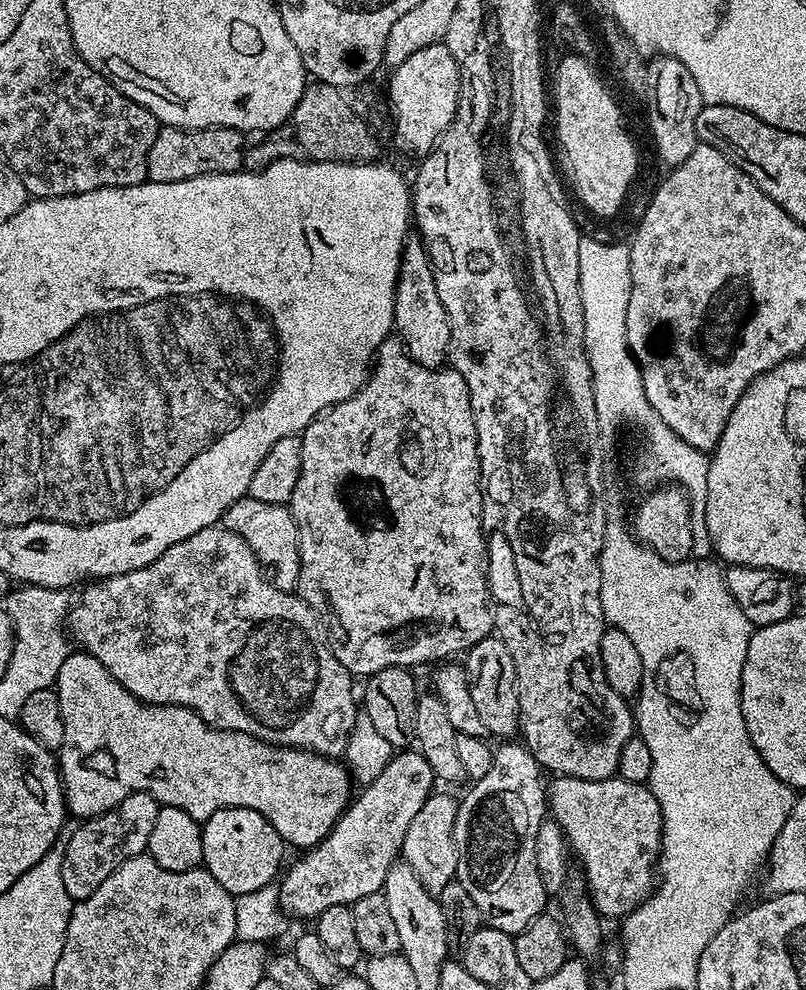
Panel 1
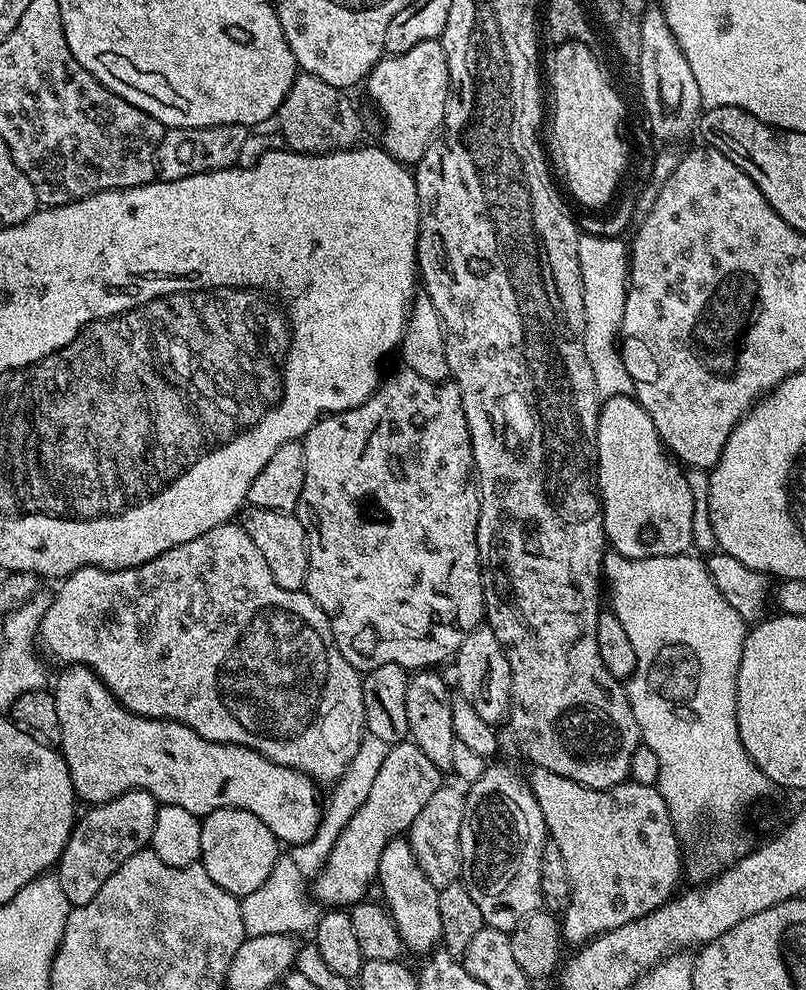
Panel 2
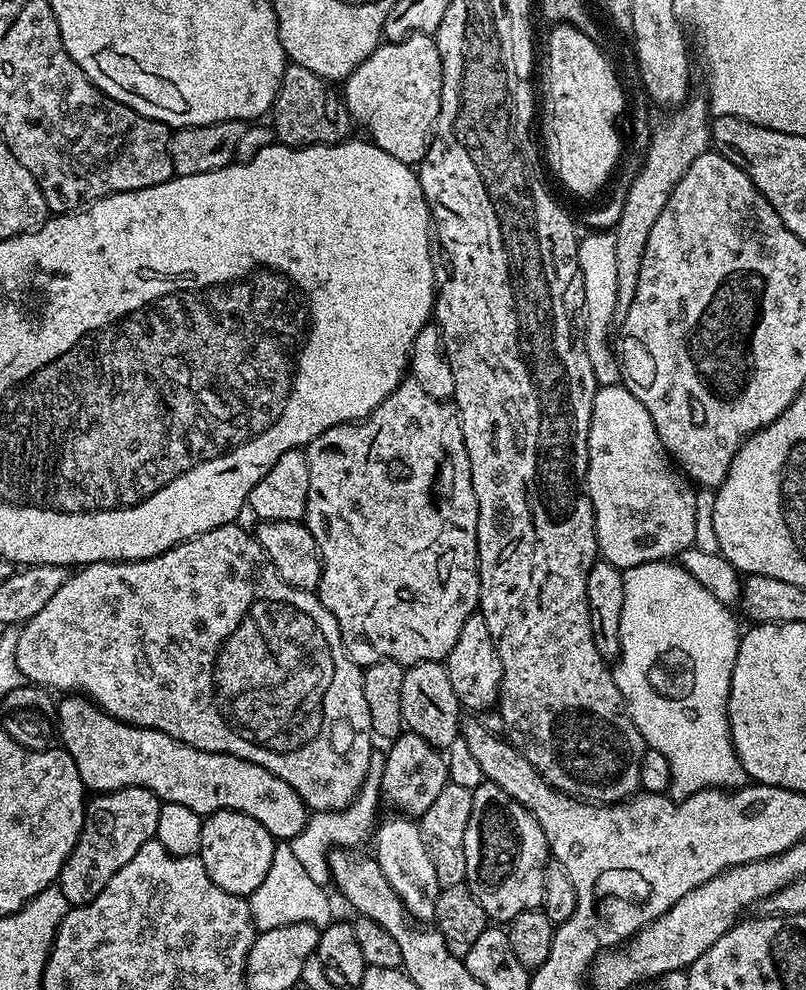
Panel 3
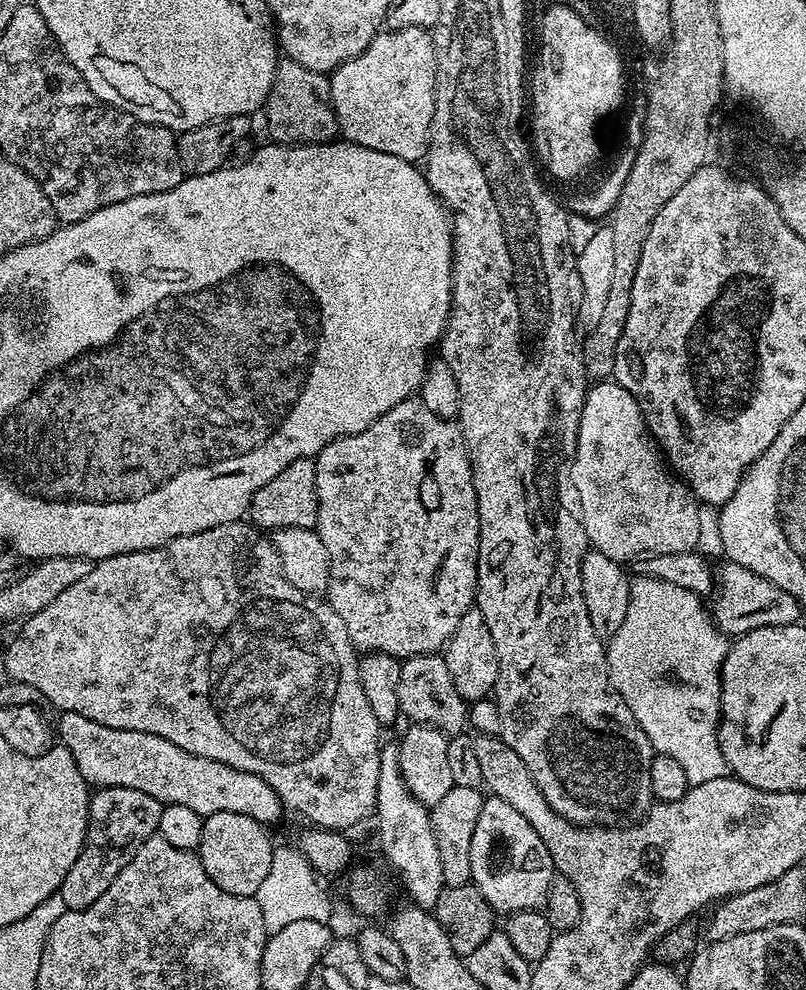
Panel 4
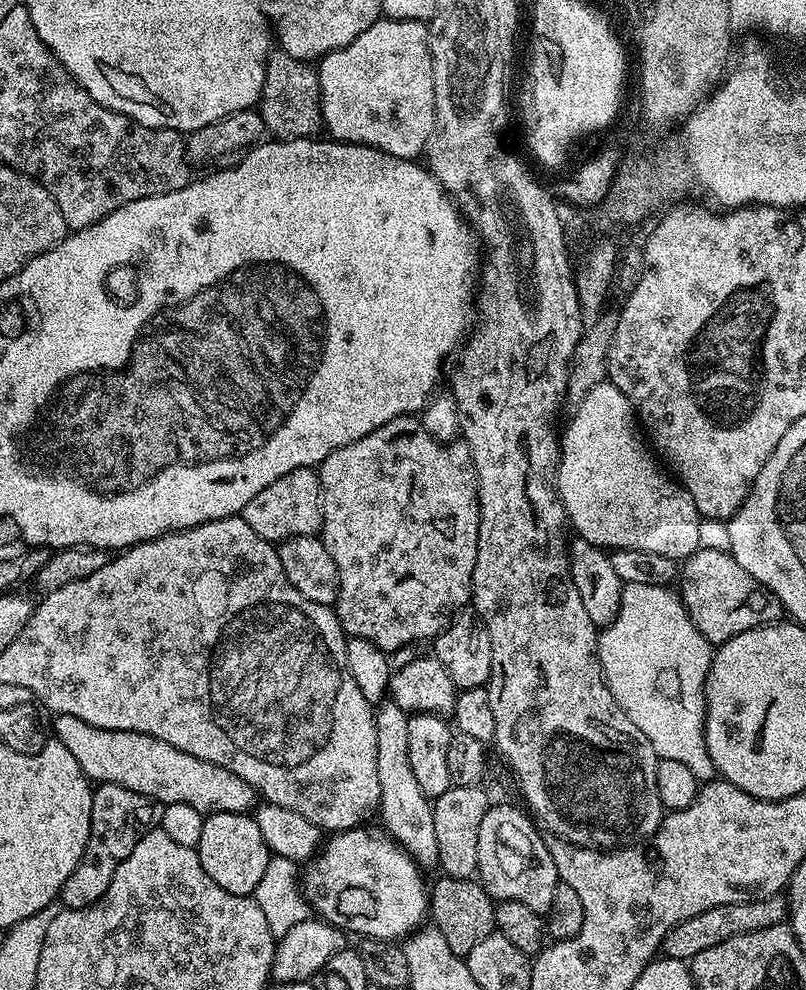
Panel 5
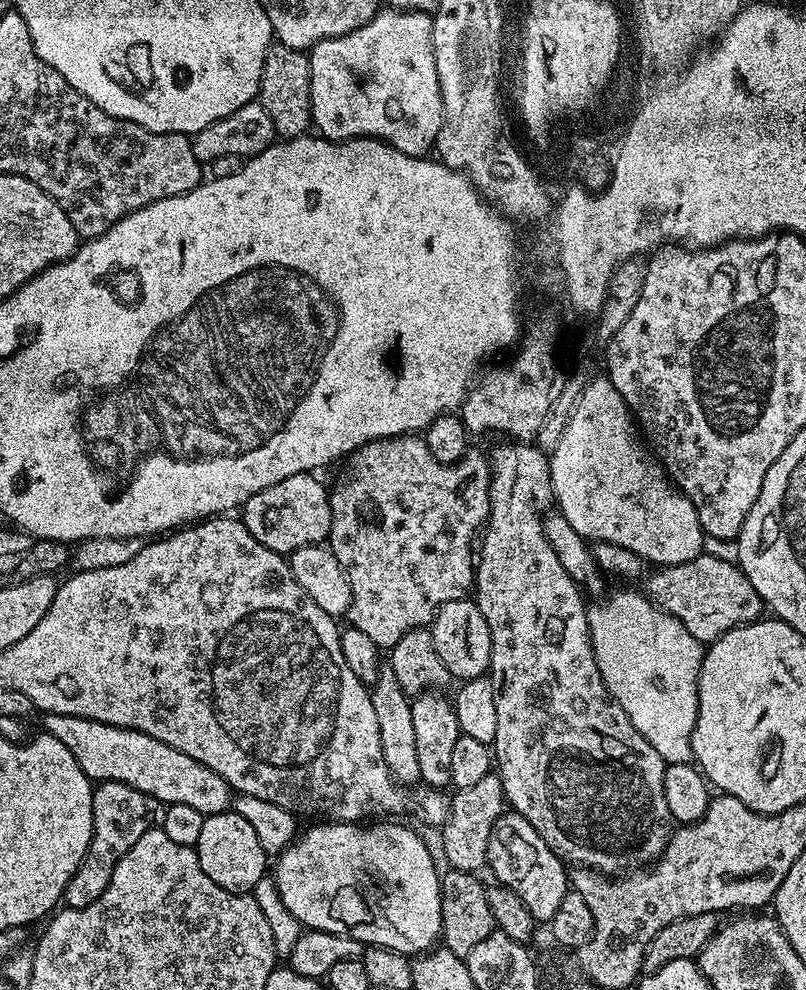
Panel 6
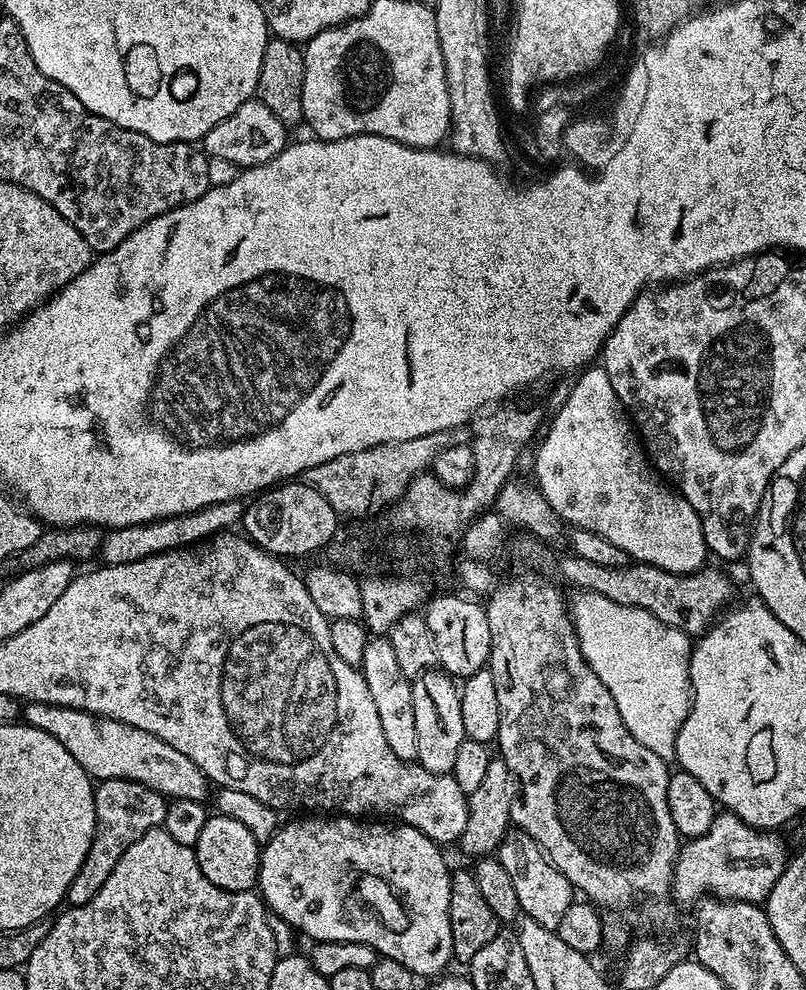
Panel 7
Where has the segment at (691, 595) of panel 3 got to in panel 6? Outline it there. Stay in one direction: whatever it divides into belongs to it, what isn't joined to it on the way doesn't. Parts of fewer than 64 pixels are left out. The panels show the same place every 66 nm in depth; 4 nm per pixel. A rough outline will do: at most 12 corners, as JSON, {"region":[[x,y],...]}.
{"region":[[647,595],[588,608],[598,670],[665,764],[691,764],[706,648]]}

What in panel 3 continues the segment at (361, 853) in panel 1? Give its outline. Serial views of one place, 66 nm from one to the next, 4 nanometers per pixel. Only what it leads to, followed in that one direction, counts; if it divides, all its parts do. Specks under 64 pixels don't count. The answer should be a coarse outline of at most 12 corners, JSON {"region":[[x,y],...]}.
{"region":[[409,730],[383,757],[383,799],[419,818],[450,782],[445,753]]}

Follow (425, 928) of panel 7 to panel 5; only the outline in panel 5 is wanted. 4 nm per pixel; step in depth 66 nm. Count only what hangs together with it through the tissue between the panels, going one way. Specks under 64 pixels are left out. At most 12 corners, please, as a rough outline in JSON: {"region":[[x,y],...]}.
{"region":[[379,827],[329,835],[302,872],[311,911],[403,941],[425,923],[422,869]]}

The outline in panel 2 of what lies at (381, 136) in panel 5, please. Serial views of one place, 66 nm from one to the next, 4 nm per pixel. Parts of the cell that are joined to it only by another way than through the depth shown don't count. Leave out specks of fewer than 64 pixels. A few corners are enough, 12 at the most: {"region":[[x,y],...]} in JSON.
{"region":[[439,40],[385,55],[366,81],[382,147],[415,166],[451,89]]}

